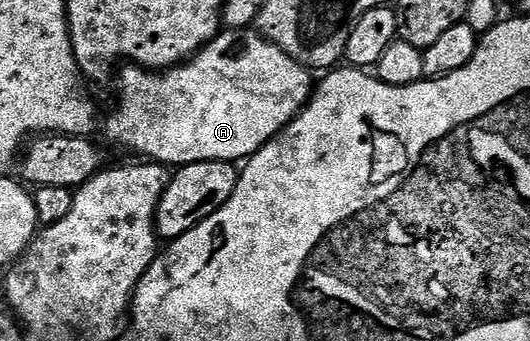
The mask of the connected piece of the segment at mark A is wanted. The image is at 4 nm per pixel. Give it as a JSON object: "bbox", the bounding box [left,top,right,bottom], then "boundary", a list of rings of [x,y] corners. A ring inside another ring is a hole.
{"bbox":[108,29,314,169],"boundary":[[[248,29],[221,30],[208,46],[200,48],[191,59],[177,66],[169,67],[163,73],[156,69],[145,69],[135,65],[125,66],[123,70],[125,71],[120,75],[120,108],[108,119],[108,135],[118,146],[125,147],[128,151],[137,151],[140,154],[137,156],[153,163],[163,163],[172,169],[198,161],[221,159],[231,163],[247,160],[258,149],[265,147],[270,140],[283,132],[284,128],[300,114],[300,110],[308,104],[314,90],[314,75],[309,68],[303,67],[298,61],[294,61],[286,53],[282,53],[282,49],[278,49],[268,40],[263,39],[260,34]]]}

